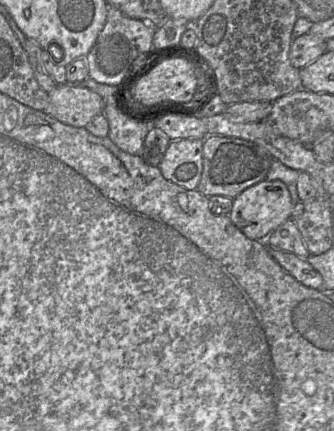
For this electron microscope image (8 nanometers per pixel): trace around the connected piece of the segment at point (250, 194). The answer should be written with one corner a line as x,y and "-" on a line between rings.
262,180
233,198
228,214
232,223
249,239
265,241
271,232
290,218
294,204
287,186
280,180

